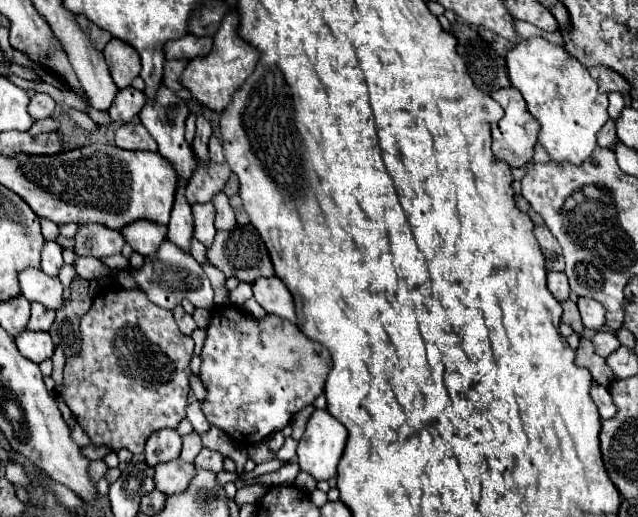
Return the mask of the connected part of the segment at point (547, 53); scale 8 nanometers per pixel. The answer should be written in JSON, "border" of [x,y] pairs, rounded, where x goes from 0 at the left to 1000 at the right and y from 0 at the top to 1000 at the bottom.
{"border":[[[829,72],[795,99],[798,153],[817,176],[832,222],[845,234],[845,277],[867,311],[911,315],[936,284],[936,257],[951,238],[951,184],[936,176],[936,161],[923,137],[895,110],[882,91],[851,72]]]}

